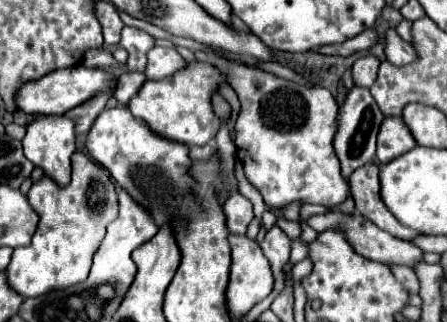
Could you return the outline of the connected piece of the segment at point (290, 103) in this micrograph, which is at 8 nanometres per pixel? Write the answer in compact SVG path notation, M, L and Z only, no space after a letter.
M195 51L195 57L219 69L239 95L241 113L235 125L237 155L243 161L245 177L259 189L269 207L303 201L333 209L351 195L333 151L339 107L329 89L321 85L305 87L205 51Z

